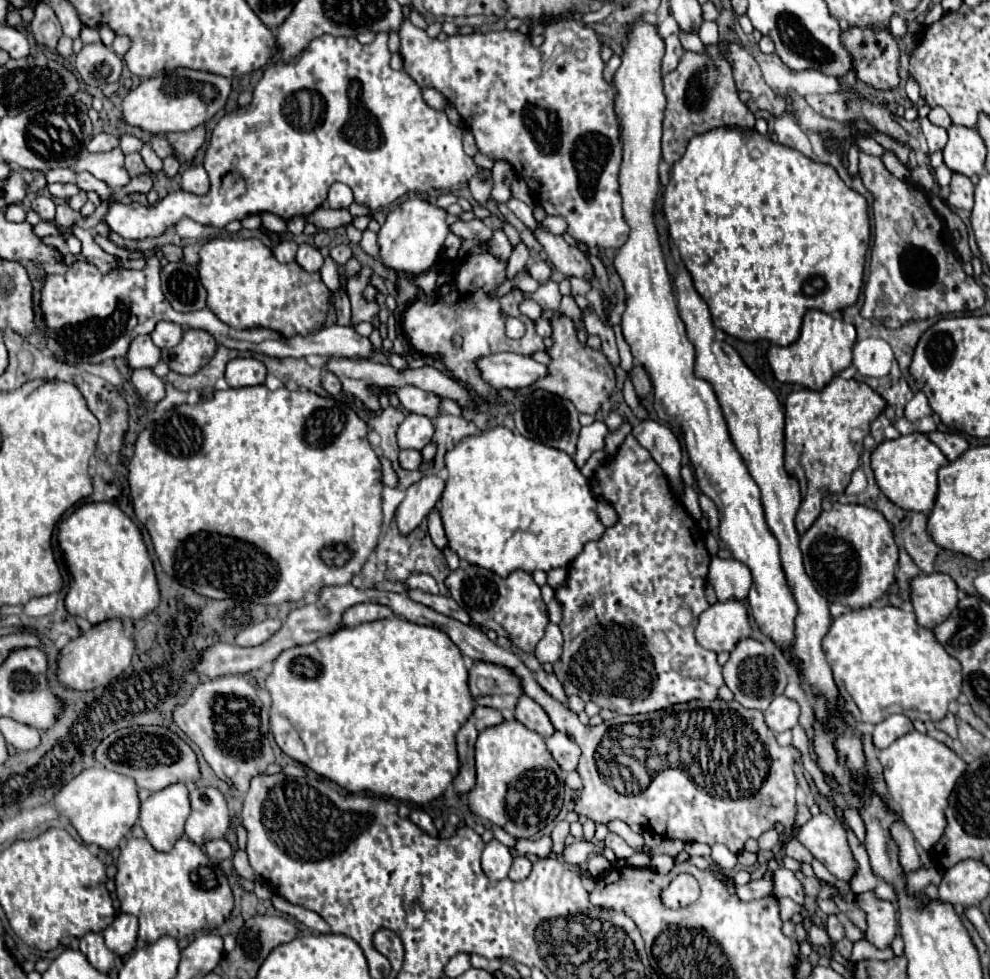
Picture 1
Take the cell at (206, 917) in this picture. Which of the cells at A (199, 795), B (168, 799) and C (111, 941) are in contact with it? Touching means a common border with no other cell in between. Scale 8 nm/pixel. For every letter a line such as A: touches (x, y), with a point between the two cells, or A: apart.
A: touches (193, 842)
B: touches (161, 850)
C: touches (137, 921)

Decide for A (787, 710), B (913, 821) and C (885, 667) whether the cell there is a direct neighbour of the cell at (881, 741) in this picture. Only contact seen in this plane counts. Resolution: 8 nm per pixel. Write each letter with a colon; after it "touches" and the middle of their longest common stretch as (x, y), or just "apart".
A: apart
B: touches (895, 740)
C: touches (893, 714)

